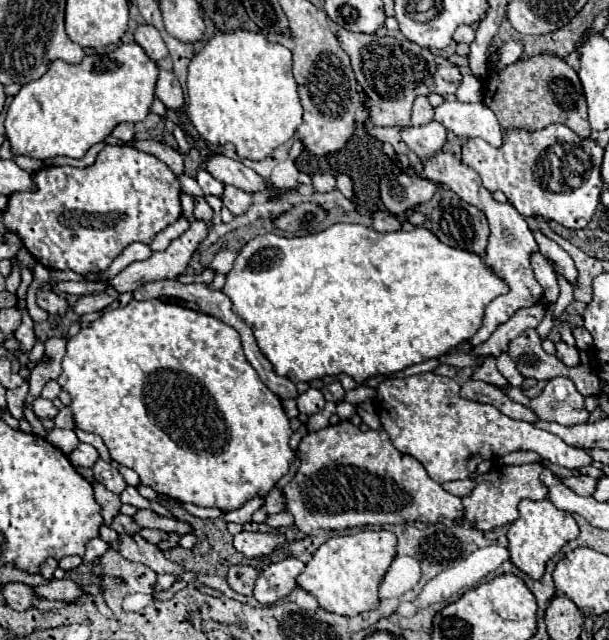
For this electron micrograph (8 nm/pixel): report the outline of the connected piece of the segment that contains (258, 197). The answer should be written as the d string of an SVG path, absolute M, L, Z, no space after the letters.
M226 185L222 203L224 203L224 207L230 209L232 215L244 215L250 205L265 203L269 200L269 197L270 193L268 191L244 193L244 191L240 191L240 189L232 187L232 185Z

